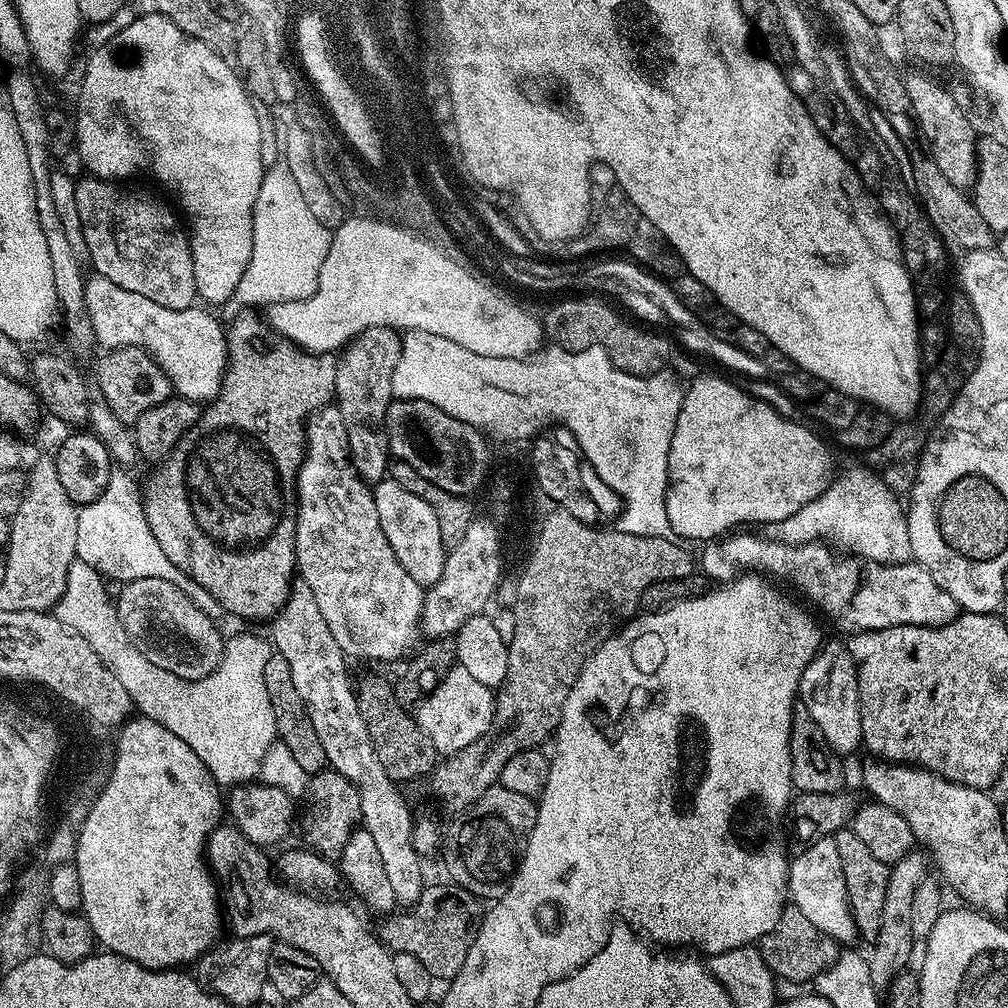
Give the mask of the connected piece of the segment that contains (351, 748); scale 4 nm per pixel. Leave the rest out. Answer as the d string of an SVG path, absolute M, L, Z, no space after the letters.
M303 578L293 579L292 592L279 612L272 617L270 627L272 627L270 643L275 651L282 654L282 658L286 658L286 662L290 662L294 687L298 689L298 694L302 694L302 702L310 714L310 722L314 722L314 730L322 742L322 747L326 750L331 771L342 774L360 790L362 827L374 837L374 843L382 853L382 866L394 890L397 905L416 904L426 886L426 879L424 880L424 868L420 865L422 856L416 852L412 837L414 815L412 816L411 810L408 809L403 794L396 789L399 788L397 781L392 780L390 774L386 774L382 762L378 762L378 754L374 754L374 746L370 742L370 730L366 730L366 722L362 722L362 714L358 710L353 681L348 681L349 661L346 659L346 653L340 649L338 642L334 642L334 634L330 634L330 626L326 626L326 618L322 618L322 610L318 610L318 601Z

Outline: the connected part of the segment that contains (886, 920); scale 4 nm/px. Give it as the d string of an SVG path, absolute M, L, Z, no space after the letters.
M923 851L907 852L897 864L891 865L886 882L886 902L882 906L882 926L878 926L878 934L871 941L872 956L867 957L870 966L870 982L874 982L877 990L884 990L895 982L912 960L912 943L914 937L910 930L910 914L914 911L914 890L929 875L930 860Z

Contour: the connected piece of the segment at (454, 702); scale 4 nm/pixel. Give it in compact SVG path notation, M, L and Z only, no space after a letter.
M453 666L439 680L431 693L420 700L414 715L421 730L434 742L441 757L452 756L458 750L466 750L470 742L478 742L490 728L496 709L493 689L487 688L478 678L459 666Z

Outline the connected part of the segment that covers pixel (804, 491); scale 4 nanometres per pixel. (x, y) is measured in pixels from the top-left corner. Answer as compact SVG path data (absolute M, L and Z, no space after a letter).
M697 375L692 385L687 385L684 392L684 401L678 410L678 422L674 426L674 438L670 442L670 454L668 455L668 489L666 490L666 518L670 518L670 526L673 533L681 541L700 540L699 542L711 542L725 534L731 533L735 524L744 524L740 526L752 526L748 524L777 524L790 514L798 514L802 506L814 502L828 489L828 485L834 479L832 472L832 456L828 453L828 448L807 428L804 424L799 424L796 420L787 420L782 411L777 410L767 402L760 400L755 395L743 392L736 384L731 384L728 380L723 380L720 376L700 376Z

